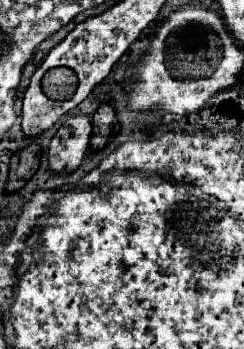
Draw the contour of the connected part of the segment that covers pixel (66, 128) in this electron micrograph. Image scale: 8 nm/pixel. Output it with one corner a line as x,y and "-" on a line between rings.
72,115
52,137
48,149
48,163
54,171
74,171
86,153
92,135
92,121
88,115

